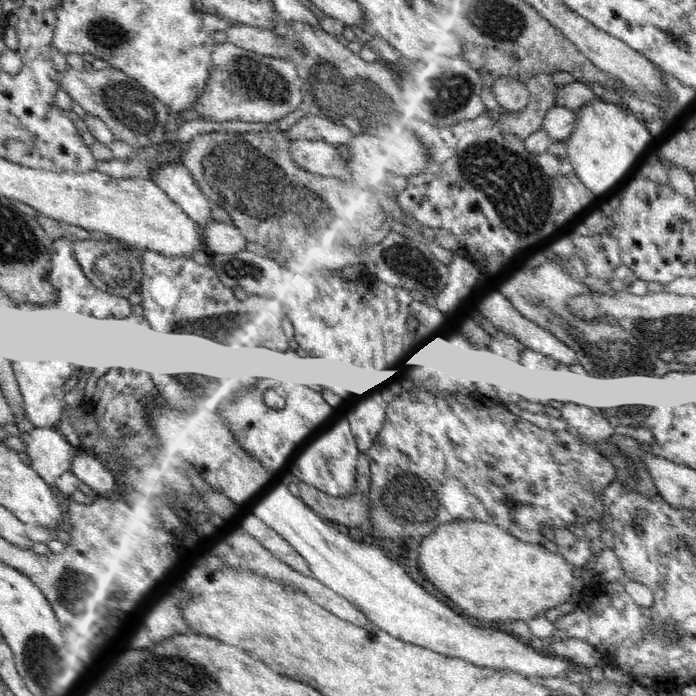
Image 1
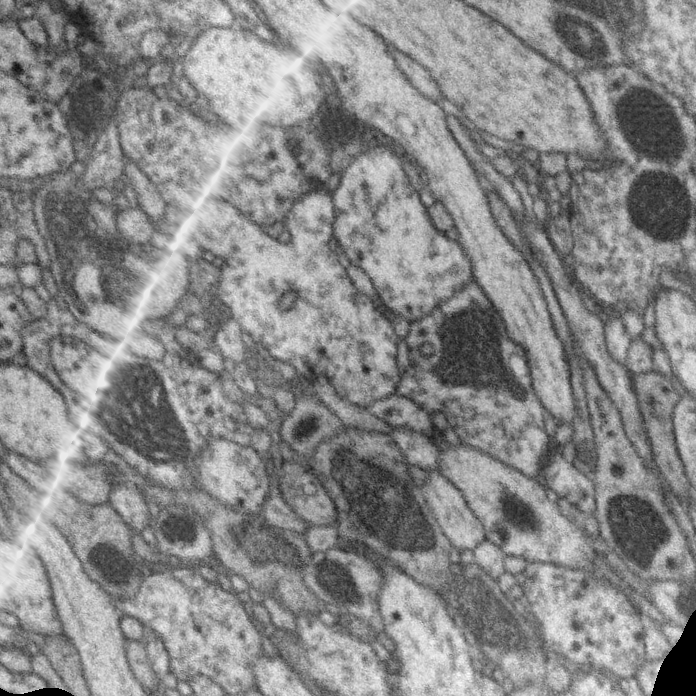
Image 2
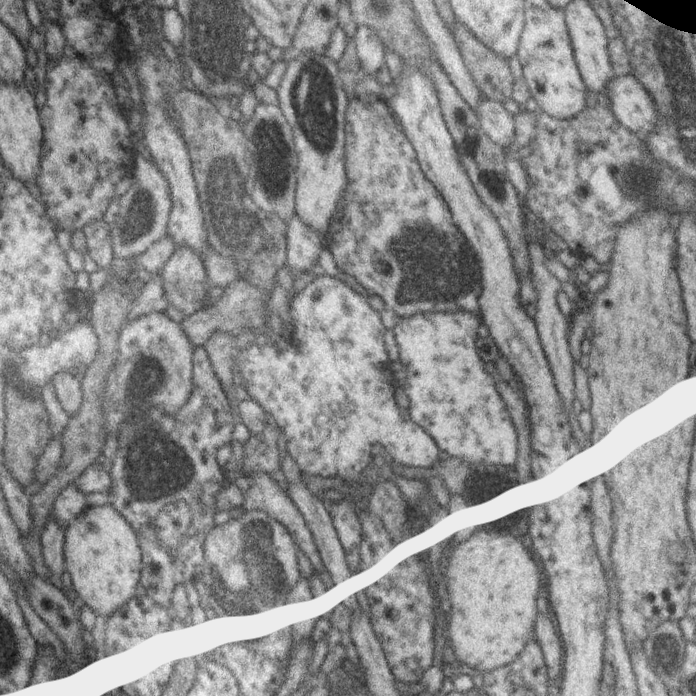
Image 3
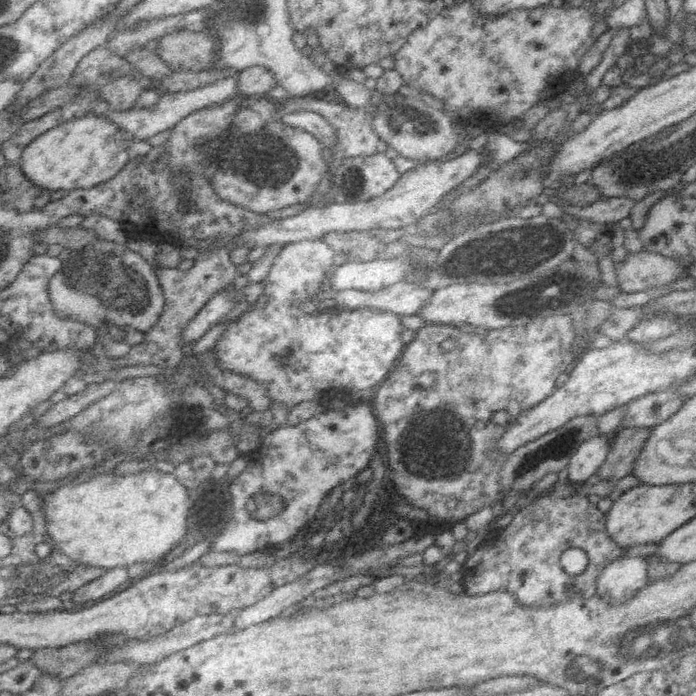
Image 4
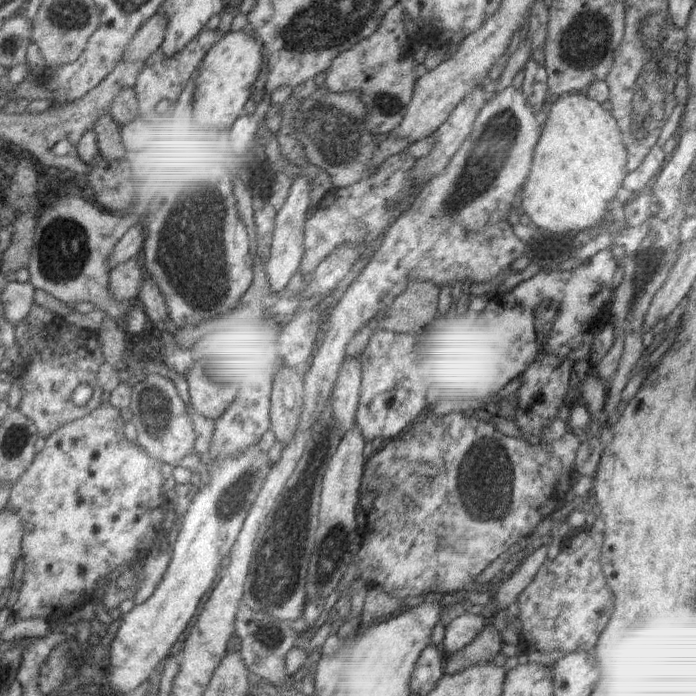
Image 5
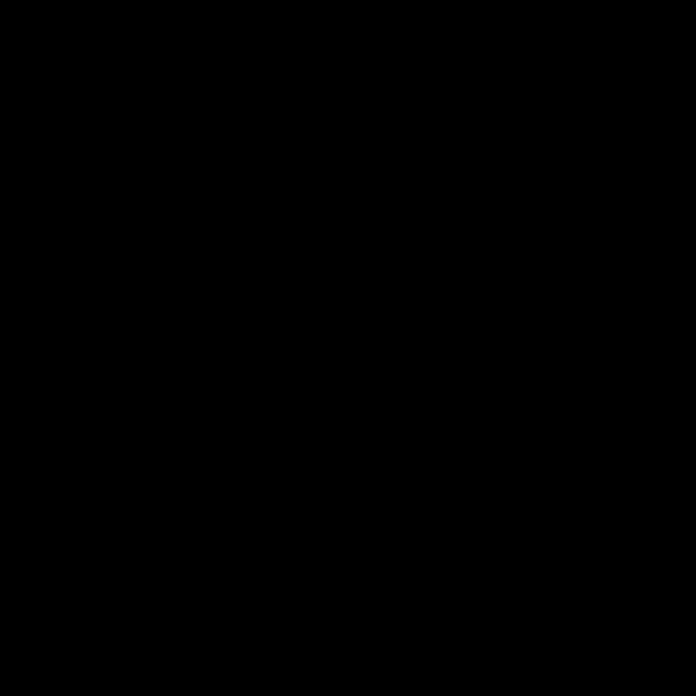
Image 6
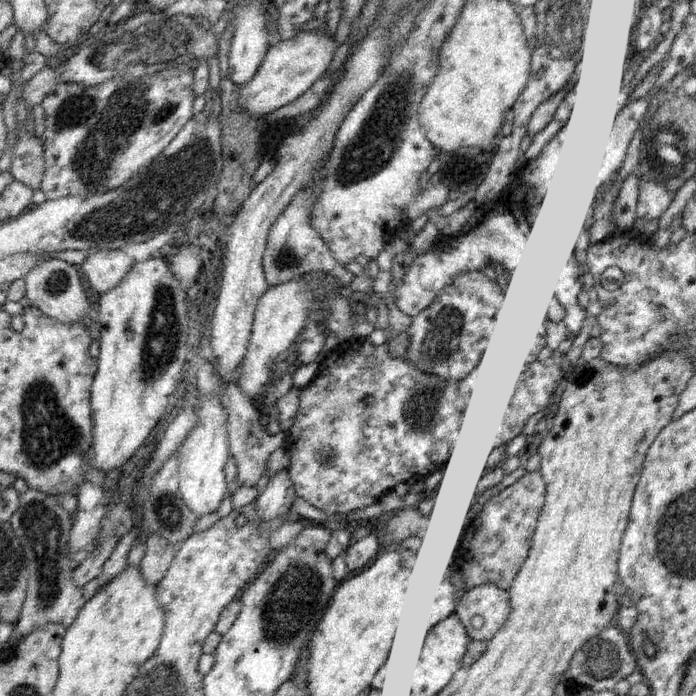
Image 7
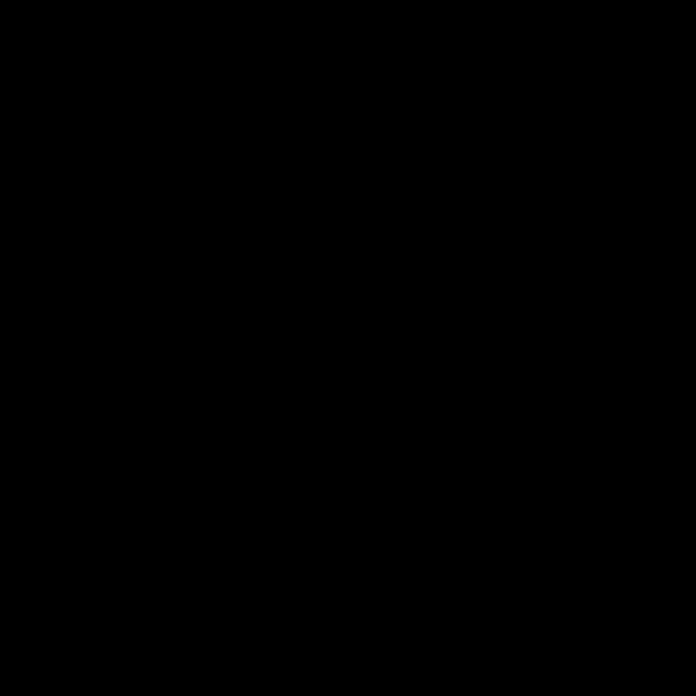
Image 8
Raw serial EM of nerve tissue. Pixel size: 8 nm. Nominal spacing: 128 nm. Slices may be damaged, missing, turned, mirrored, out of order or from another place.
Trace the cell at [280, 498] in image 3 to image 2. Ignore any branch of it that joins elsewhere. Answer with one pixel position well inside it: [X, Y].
[170, 290]

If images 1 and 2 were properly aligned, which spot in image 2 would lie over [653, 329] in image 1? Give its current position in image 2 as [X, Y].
[26, 232]

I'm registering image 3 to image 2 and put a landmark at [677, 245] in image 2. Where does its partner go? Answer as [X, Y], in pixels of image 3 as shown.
[622, 145]

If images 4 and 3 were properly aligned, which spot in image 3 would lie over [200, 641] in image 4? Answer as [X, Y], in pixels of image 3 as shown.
[616, 545]

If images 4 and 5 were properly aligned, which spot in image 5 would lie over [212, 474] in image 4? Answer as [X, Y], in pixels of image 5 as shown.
[524, 254]

